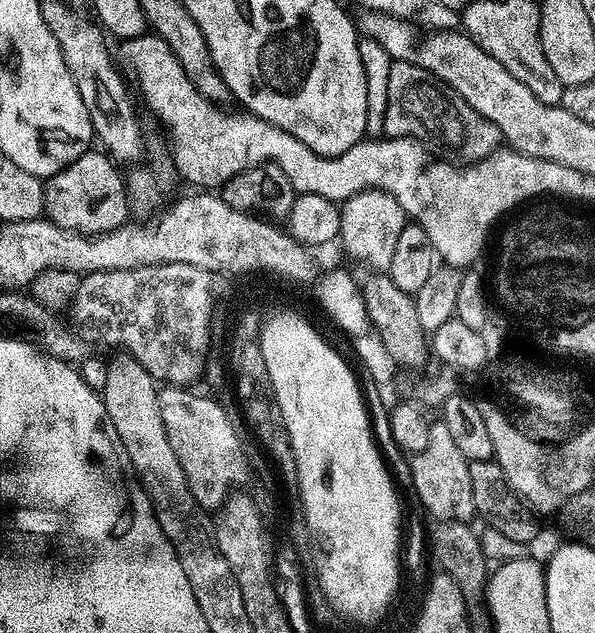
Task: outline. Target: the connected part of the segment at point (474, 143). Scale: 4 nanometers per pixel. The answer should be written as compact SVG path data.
M402 59L393 60L391 65L391 78L387 84L384 134L391 139L414 139L416 143L428 147L434 156L454 165L478 163L480 159L486 159L491 152L498 150L503 143L499 129L495 129L495 125L491 125L487 117L475 113L475 109L471 109L471 105L467 105L463 97L456 95L450 87L445 86L427 69Z

